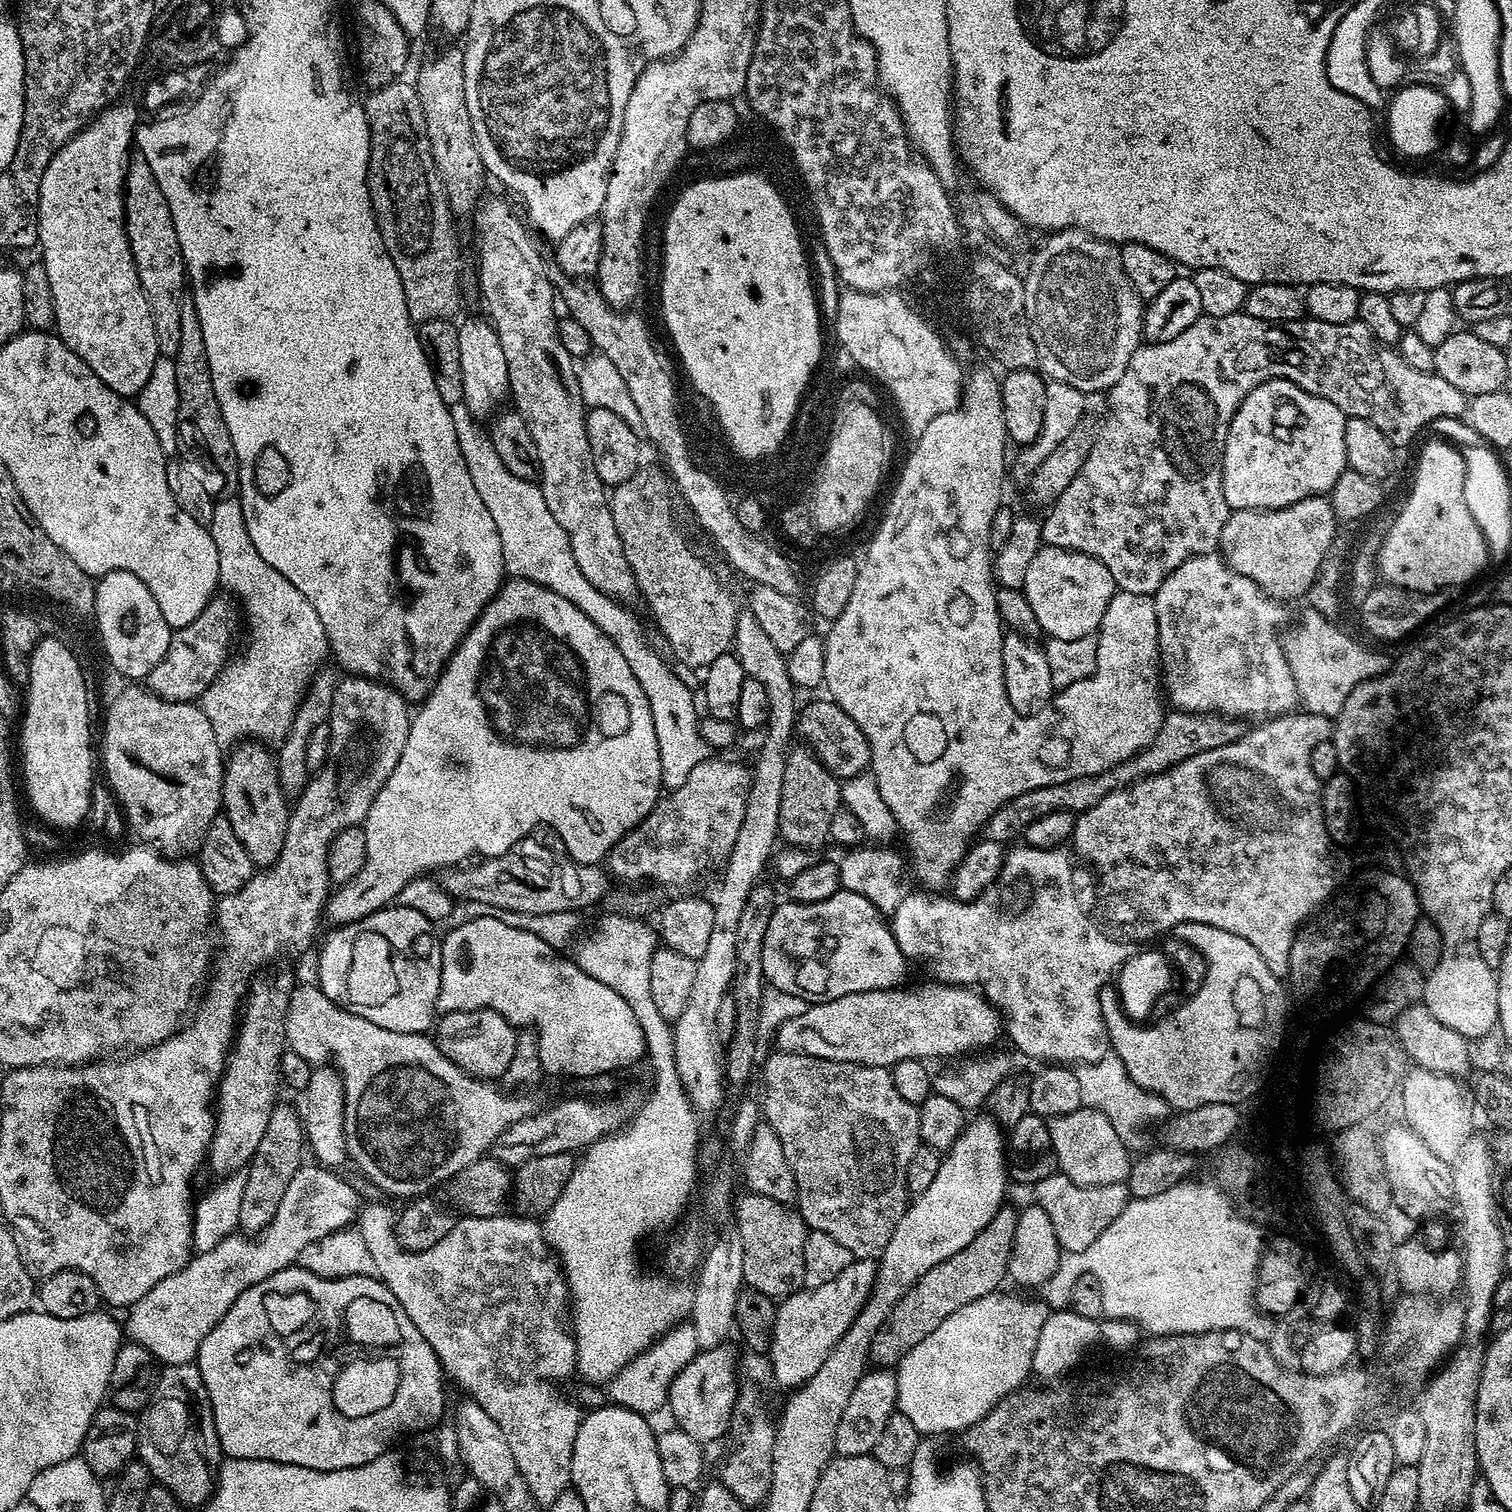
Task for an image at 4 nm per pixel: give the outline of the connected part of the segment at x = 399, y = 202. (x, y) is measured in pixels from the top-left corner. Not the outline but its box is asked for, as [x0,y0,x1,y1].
[362,78,460,326]

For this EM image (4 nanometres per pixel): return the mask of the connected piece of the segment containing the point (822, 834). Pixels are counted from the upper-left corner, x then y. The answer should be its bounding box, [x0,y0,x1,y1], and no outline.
[779,747,841,850]

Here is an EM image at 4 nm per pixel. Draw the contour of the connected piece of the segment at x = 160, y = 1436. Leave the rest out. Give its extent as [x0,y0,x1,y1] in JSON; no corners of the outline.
[138,1363,217,1509]

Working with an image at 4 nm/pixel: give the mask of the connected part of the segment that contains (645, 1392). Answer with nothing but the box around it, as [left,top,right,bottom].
[609,1322,700,1415]

